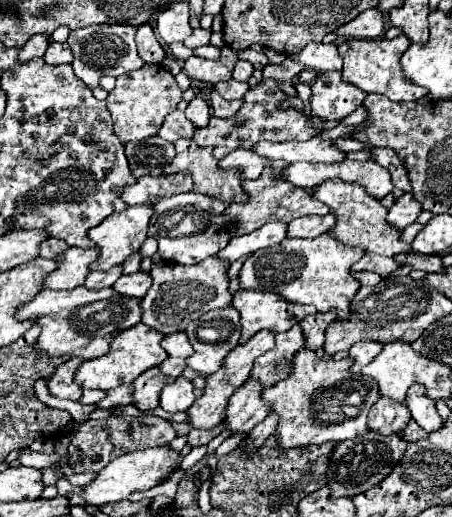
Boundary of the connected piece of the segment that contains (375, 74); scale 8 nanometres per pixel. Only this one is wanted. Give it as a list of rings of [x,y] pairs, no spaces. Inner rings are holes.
[[[402,34],[394,40],[388,38],[376,38],[376,40],[346,40],[342,44],[338,44],[338,54],[344,60],[344,68],[342,68],[342,76],[344,82],[350,82],[354,86],[358,86],[364,92],[376,92],[382,94],[394,102],[410,102],[410,100],[418,100],[422,96],[426,96],[426,90],[408,82],[406,76],[402,74],[400,68],[400,56],[406,52],[406,48],[410,46],[410,40]]]

